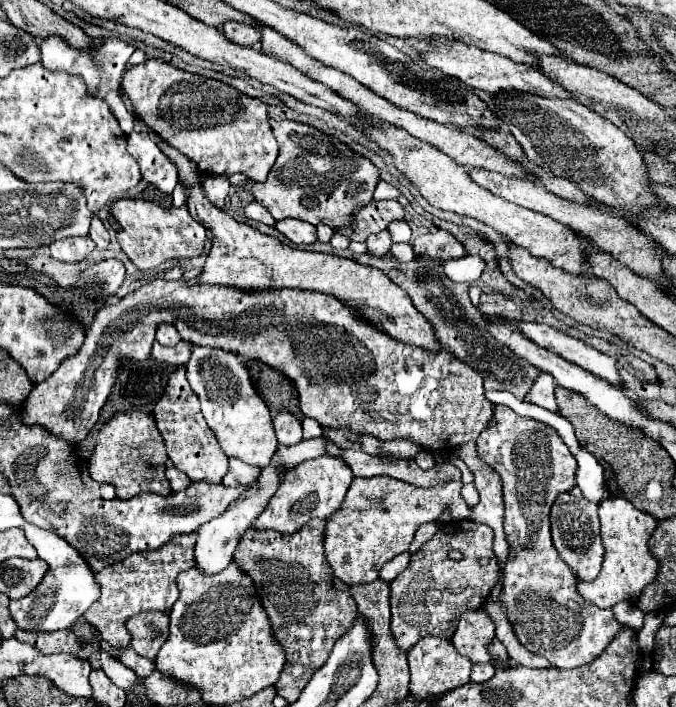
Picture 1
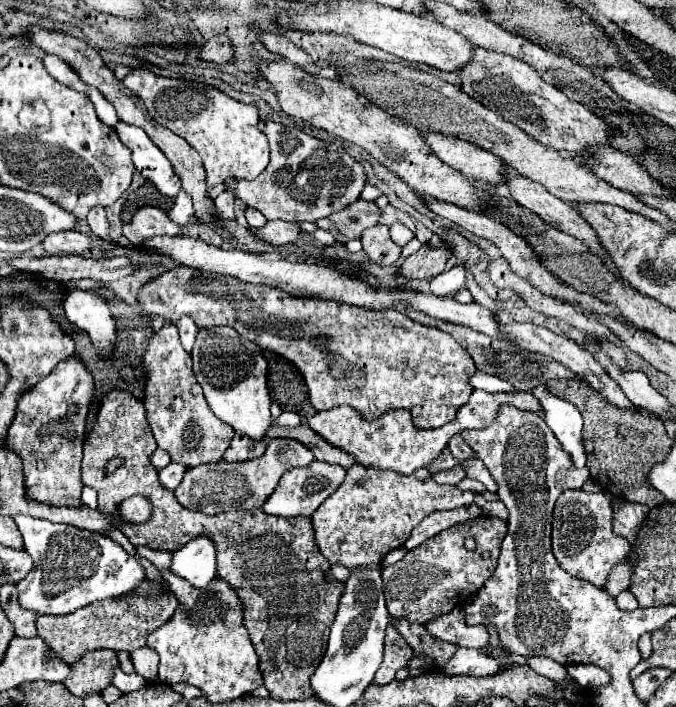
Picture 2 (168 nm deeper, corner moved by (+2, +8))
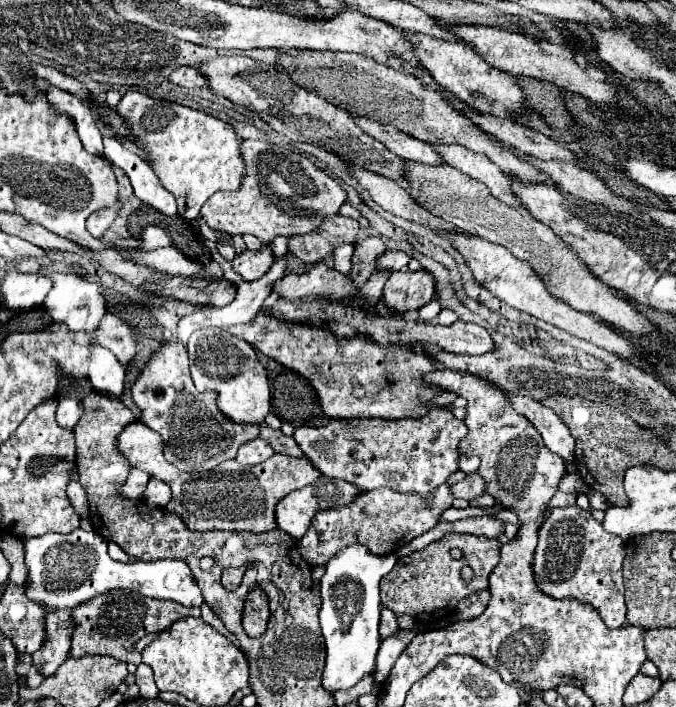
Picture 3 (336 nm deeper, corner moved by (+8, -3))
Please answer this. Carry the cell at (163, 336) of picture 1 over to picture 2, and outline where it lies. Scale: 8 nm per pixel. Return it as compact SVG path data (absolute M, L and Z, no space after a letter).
M165 325L151 337L149 347L143 355L143 369L147 377L143 403L157 447L167 451L171 461L185 467L219 461L227 451L235 431L231 429L231 425L223 423L211 413L203 397L203 389L195 379L191 355L181 347L175 325Z

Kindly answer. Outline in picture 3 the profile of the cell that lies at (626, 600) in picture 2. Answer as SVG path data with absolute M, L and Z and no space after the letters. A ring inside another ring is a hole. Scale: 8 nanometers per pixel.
M579 506L555 508L539 530L533 572L539 588L555 598L577 598L601 612L609 628L625 624L627 606L621 580L621 564L625 560L623 540L605 532L603 524L593 518L591 510ZM545 582L545 584L543 584ZM549 588L553 592L549 592Z

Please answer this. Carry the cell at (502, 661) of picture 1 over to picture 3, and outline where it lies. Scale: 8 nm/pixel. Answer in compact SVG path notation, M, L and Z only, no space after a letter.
M389 608L381 610L381 626L379 626L381 638L385 640L385 636L393 636L393 632L399 632L399 624L395 620L395 614Z

